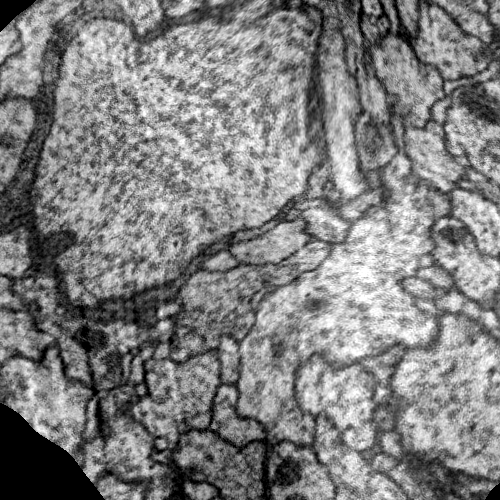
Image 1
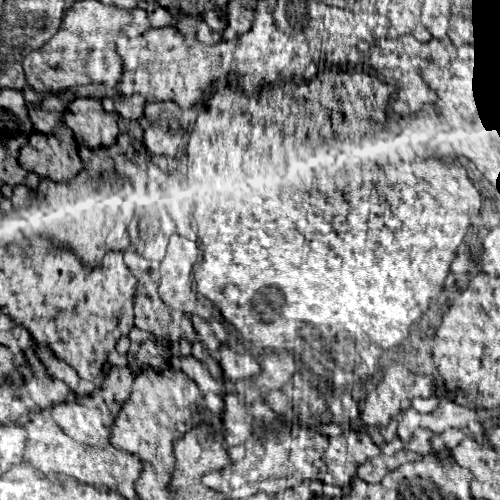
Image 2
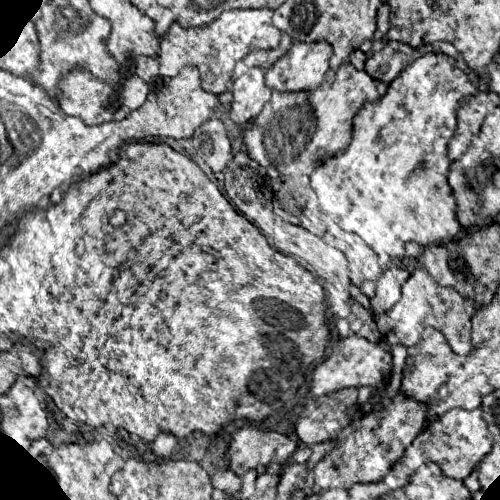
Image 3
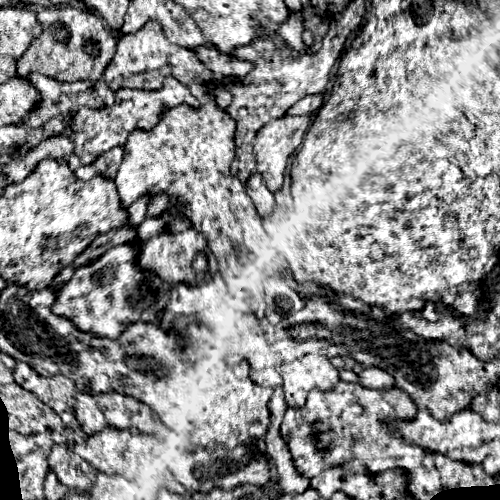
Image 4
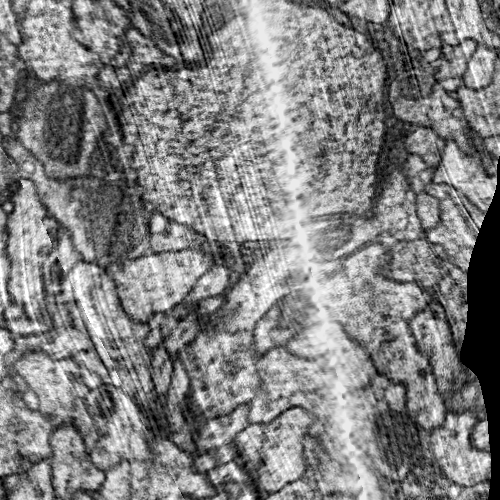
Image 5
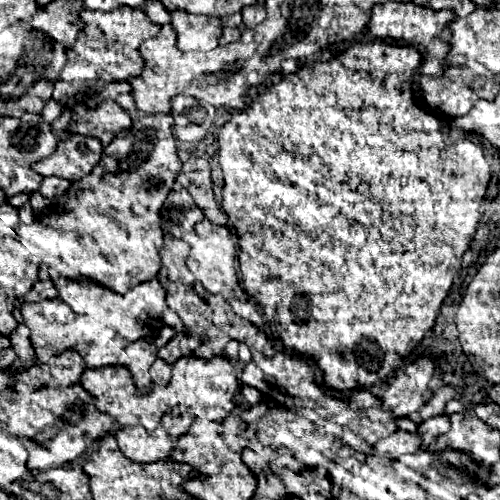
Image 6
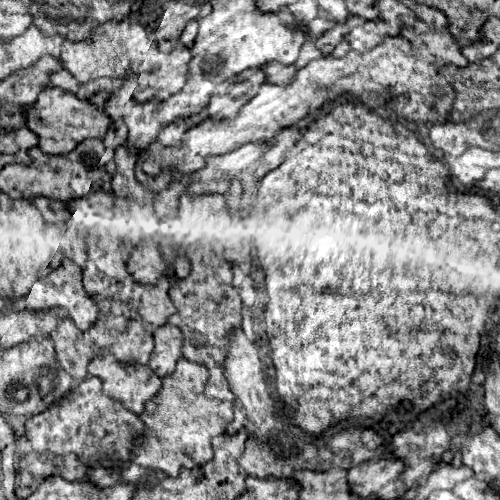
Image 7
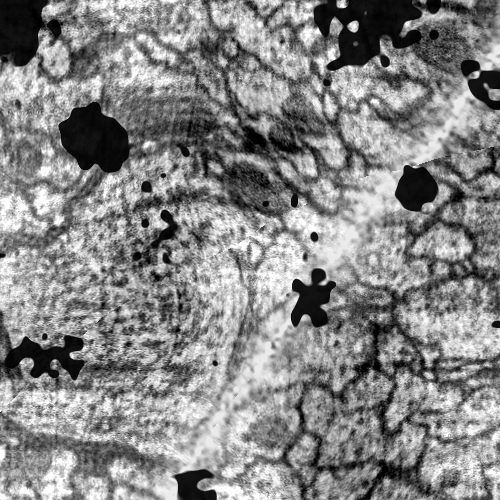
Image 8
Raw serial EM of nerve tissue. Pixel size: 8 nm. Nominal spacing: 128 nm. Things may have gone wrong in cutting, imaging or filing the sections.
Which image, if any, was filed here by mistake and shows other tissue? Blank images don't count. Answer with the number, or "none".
none

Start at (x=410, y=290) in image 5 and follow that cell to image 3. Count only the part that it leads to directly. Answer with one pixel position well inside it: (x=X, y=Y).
(x=423, y=301)

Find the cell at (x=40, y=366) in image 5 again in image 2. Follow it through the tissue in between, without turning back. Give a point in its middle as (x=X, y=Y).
(x=298, y=23)

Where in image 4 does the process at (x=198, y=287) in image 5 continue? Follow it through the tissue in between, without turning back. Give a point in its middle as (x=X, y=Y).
(x=306, y=106)

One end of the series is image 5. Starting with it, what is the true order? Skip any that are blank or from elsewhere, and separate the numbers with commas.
5, 8, 7, 1, 4, 6, 2, 3

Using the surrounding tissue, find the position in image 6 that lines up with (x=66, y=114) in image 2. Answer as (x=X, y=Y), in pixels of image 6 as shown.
(x=94, y=118)

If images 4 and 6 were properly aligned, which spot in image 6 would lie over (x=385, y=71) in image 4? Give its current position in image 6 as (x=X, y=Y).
(x=314, y=315)

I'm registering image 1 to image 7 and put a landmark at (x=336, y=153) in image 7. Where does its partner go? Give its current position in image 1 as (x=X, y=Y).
(x=266, y=99)

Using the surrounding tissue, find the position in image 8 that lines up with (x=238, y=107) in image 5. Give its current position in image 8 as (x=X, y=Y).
(x=112, y=285)

